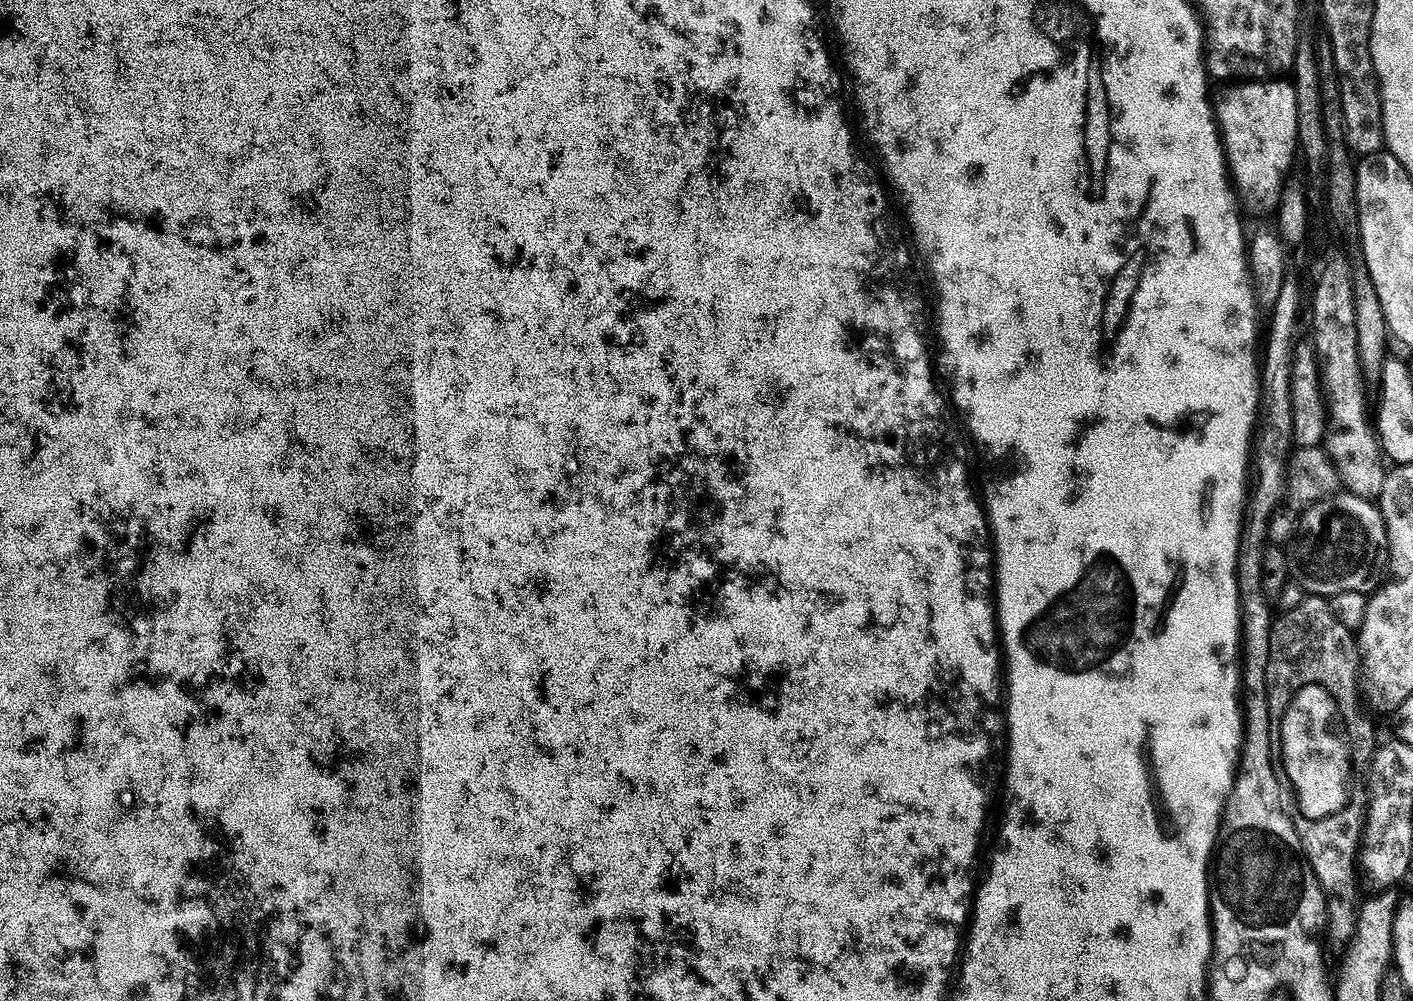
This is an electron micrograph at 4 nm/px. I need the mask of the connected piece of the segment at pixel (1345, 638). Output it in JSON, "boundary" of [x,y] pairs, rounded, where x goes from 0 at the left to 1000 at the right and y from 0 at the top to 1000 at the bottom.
{"boundary":[[[926,593],[921,603],[902,616],[896,632],[897,660],[895,663],[895,695],[897,698],[897,718],[905,721],[912,702],[920,686],[932,683],[948,701],[960,699],[964,683],[964,656],[958,628],[950,625],[938,596]]]}

